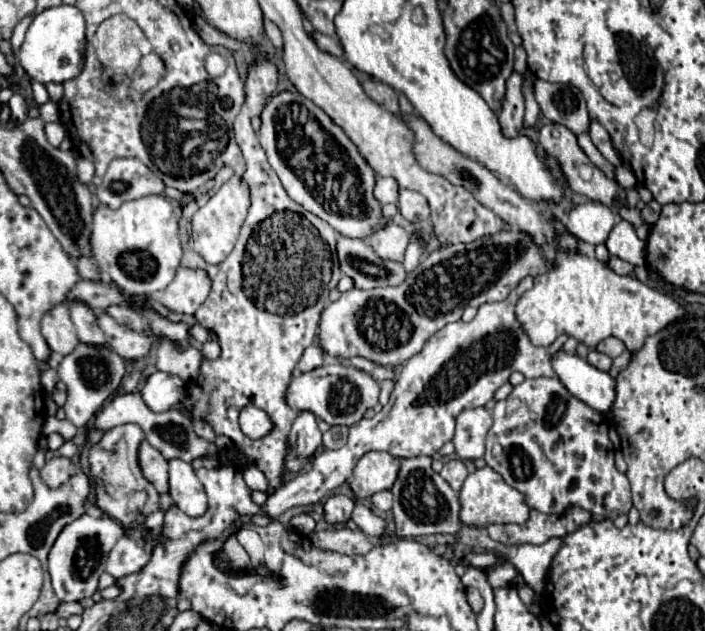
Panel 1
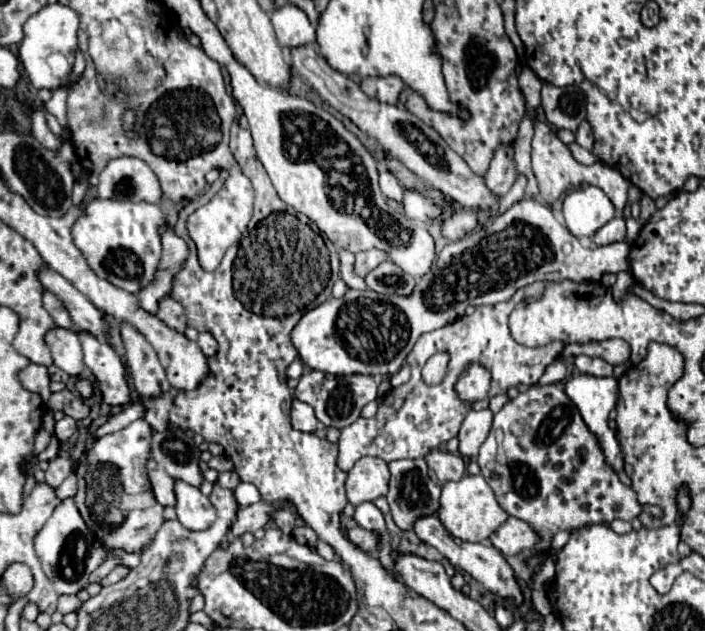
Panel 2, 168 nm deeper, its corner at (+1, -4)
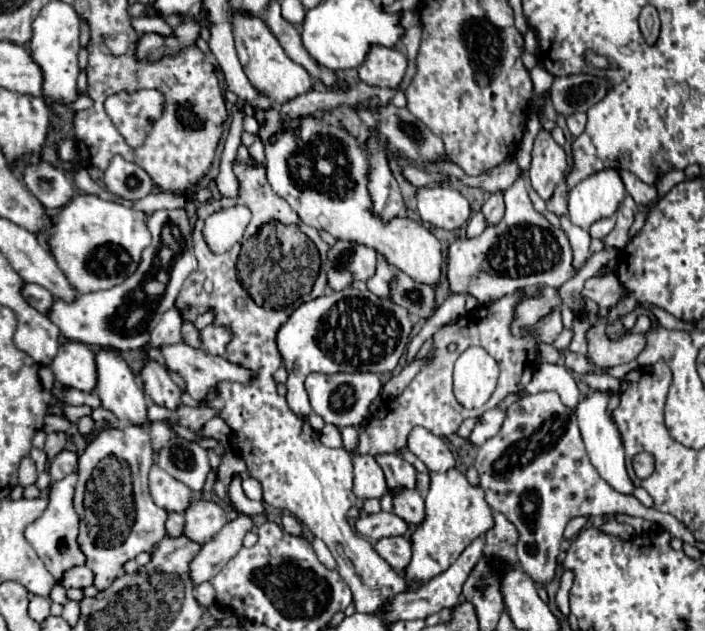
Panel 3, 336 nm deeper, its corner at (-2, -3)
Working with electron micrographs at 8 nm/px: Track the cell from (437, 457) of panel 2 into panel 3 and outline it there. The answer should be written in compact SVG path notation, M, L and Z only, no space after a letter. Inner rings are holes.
M414 428L410 432L408 450L416 454L430 472L446 472L456 466L456 458L448 444L442 438L430 434L426 428Z

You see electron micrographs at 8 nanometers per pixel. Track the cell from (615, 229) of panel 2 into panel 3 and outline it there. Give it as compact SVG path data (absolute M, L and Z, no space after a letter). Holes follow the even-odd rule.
M612 216L612 218L602 218L602 220L594 222L594 224L590 226L590 236L602 240L604 236L610 234L610 230L614 230L614 216Z

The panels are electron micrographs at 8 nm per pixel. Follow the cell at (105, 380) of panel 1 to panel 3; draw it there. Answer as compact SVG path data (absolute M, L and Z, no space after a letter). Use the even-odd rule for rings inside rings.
M52 432L52 434L48 434L48 440L46 440L46 446L44 446L44 452L48 454L48 458L52 460L58 452L62 452L64 450L64 446L66 446L66 432Z

